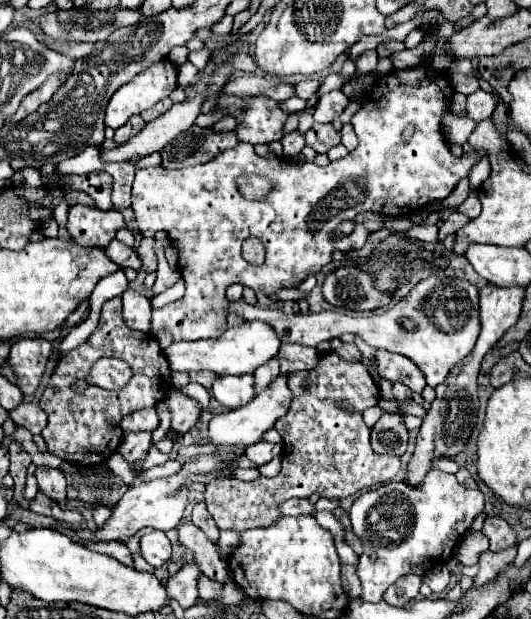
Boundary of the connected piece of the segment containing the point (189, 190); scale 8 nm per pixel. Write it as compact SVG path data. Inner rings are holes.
M426 65L414 69L394 69L390 75L384 75L376 81L372 93L362 97L362 109L352 117L352 125L358 137L358 147L350 151L344 159L330 161L328 165L316 165L310 161L286 161L282 157L258 157L250 143L238 143L236 147L222 151L210 163L200 163L184 169L164 169L164 167L144 167L136 171L132 203L136 213L136 223L142 237L154 237L156 231L164 229L170 235L172 245L180 253L180 275L186 283L186 293L182 299L172 301L160 309L152 311L152 327L150 333L158 335L158 331L168 331L172 341L196 341L218 337L226 331L226 315L224 303L226 287L232 283L248 285L250 289L262 289L268 295L274 295L280 287L296 287L306 277L316 275L326 263L332 261L332 251L348 251L360 249L364 245L364 227L354 225L350 235L332 237L336 227L344 221L354 221L354 217L362 211L382 213L386 217L404 217L412 211L426 207L428 203L442 201L450 195L460 179L464 179L470 167L478 161L478 155L462 155L456 159L440 131L440 117L448 109L450 97L454 89L450 79L442 71L434 71ZM414 127L414 133L404 139L404 131ZM260 175L270 179L272 191L258 199L246 199L238 193L238 179ZM246 237L258 237L264 243L266 259L262 265L252 265L242 259L240 245Z

